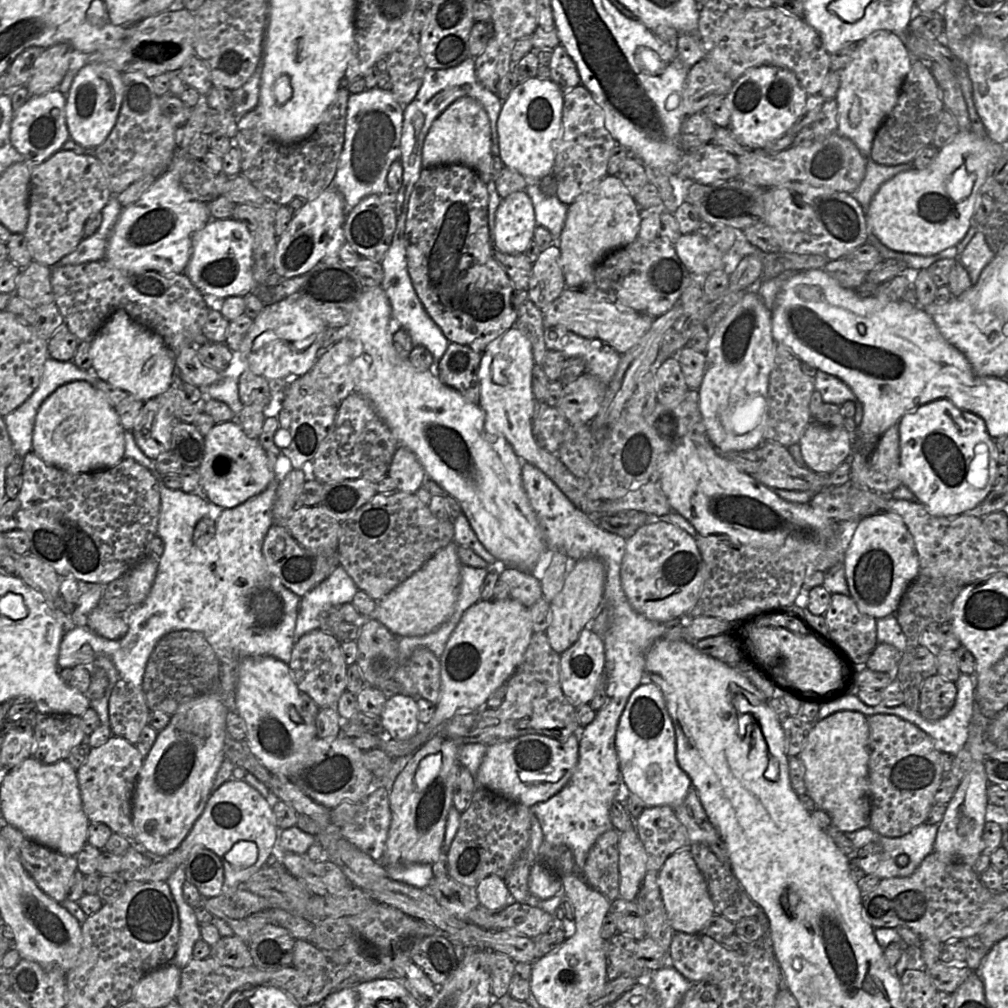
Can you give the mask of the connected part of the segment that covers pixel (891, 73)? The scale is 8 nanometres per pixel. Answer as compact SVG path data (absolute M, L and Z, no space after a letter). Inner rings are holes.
M879 30L858 44L851 61L840 72L840 85L835 98L838 107L837 132L850 139L867 158L870 158L877 130L897 103L901 86L914 59L903 38Z

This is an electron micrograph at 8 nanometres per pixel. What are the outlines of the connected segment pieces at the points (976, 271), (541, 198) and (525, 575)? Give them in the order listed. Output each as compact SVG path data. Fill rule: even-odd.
M977 232L959 255L959 261L966 269L972 285L978 281L981 272L994 255L985 241L984 234Z
M528 182L525 187L525 193L532 201L536 225L548 229L553 239L559 239L566 220L568 206L561 203L555 194L546 194L541 189L540 182Z
M506 567L501 569L499 580L508 585L510 597L526 607L532 606L542 597L541 582L531 574L531 571Z

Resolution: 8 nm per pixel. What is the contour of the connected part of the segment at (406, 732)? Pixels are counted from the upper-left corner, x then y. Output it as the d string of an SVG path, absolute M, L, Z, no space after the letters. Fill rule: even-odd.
M397 694L384 705L380 714L386 736L396 740L408 740L417 734L421 725L418 720L418 705L416 698Z

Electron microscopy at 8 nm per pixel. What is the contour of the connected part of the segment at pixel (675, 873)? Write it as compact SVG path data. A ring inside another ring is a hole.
M683 848L666 859L658 871L658 885L674 933L695 934L703 932L714 915L713 902L709 896L706 881L698 869L689 848Z

